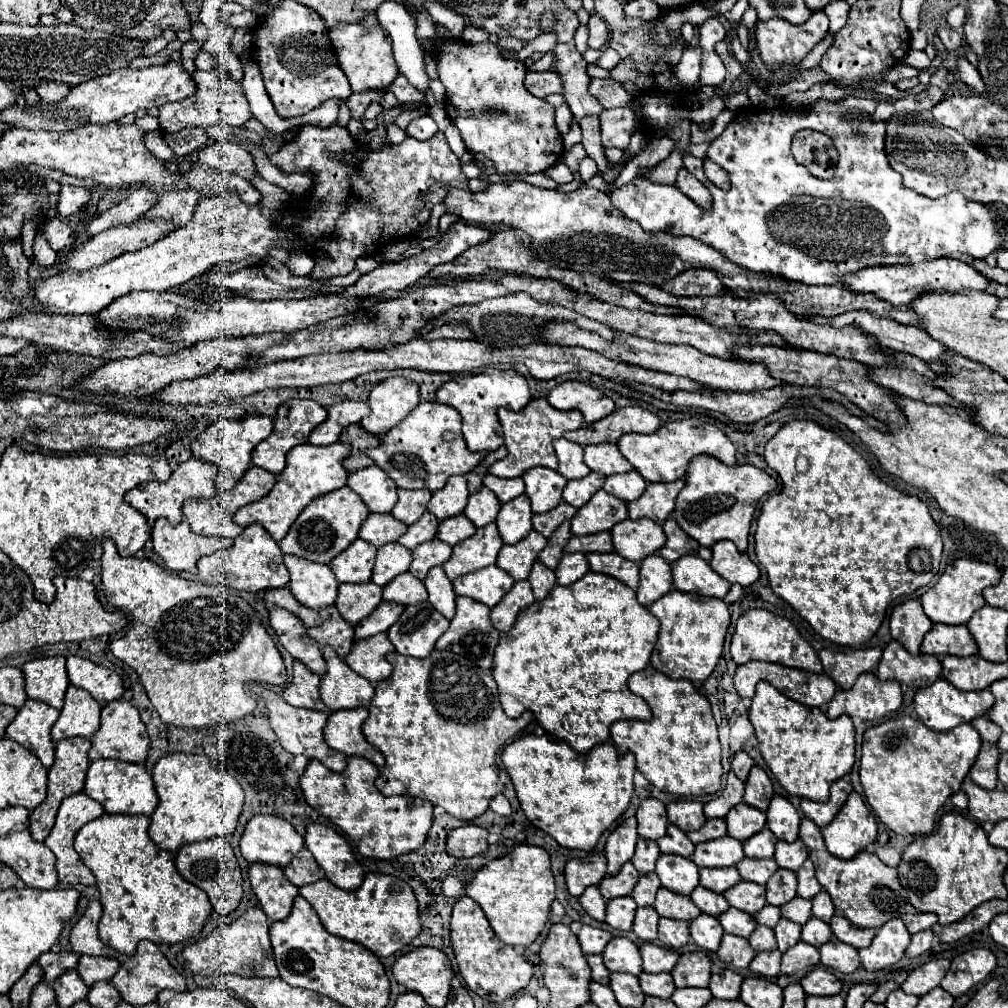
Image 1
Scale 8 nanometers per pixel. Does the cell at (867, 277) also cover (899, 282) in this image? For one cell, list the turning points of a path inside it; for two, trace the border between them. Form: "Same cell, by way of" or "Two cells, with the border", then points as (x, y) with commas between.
Same cell, by way of (884, 282)

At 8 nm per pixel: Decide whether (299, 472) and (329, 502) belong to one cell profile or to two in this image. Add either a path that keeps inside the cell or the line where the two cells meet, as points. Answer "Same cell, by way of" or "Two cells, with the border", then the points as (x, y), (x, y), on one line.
Two cells, with the border (279, 542), (288, 534), (290, 527), (306, 505), (309, 505), (316, 497), (320, 497), (324, 493), (347, 486)

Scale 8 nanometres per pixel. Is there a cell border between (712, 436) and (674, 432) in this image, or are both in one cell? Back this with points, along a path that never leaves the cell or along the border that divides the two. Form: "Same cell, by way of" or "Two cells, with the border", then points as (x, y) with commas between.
Same cell, by way of (693, 437)

